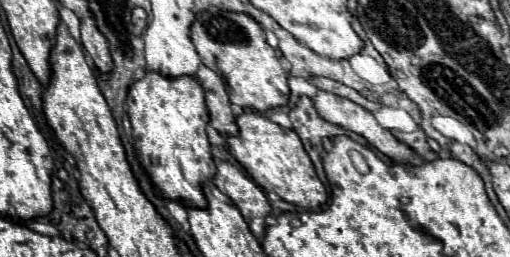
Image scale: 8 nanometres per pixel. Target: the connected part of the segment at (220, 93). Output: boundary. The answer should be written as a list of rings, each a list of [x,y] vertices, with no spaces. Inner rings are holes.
[[[200,66],[196,78],[206,92],[206,106],[208,106],[208,112],[210,112],[210,124],[224,138],[226,136],[236,136],[238,126],[236,126],[236,118],[232,114],[228,92],[226,92],[226,86],[224,86],[222,78],[206,66]]]

